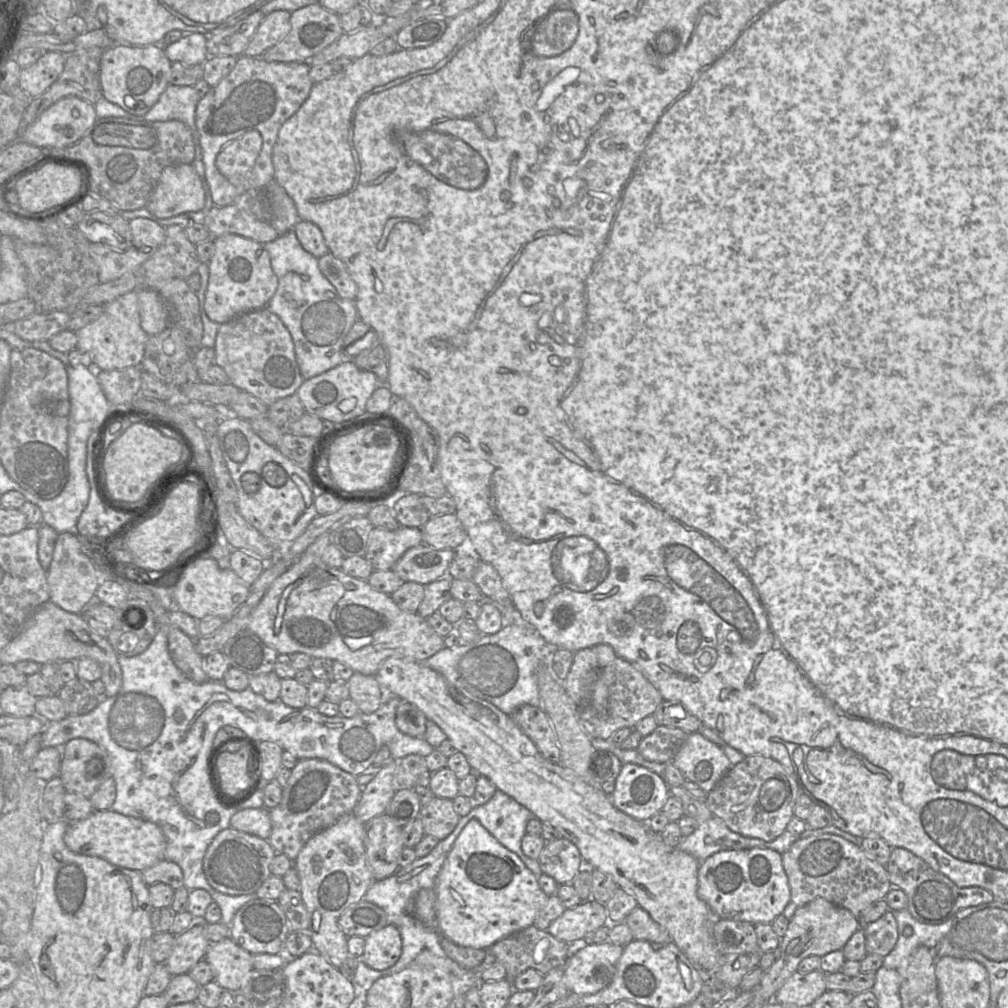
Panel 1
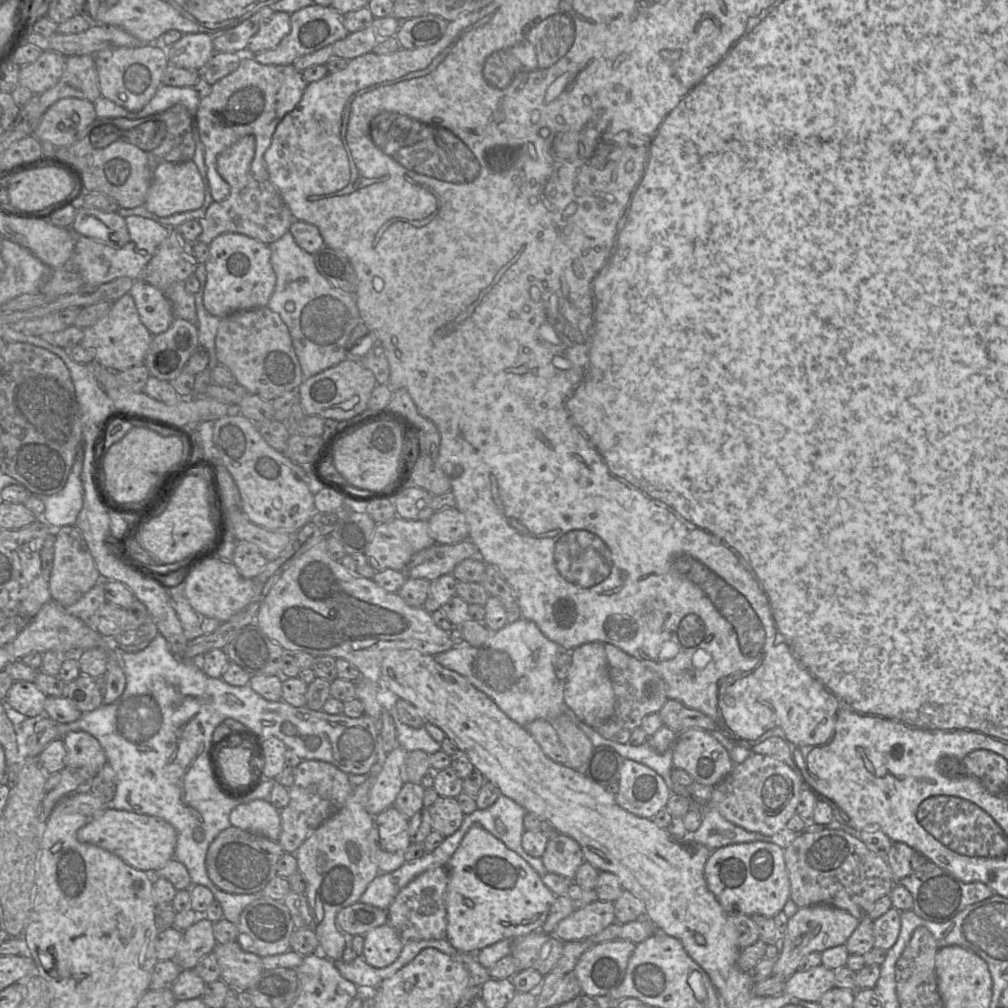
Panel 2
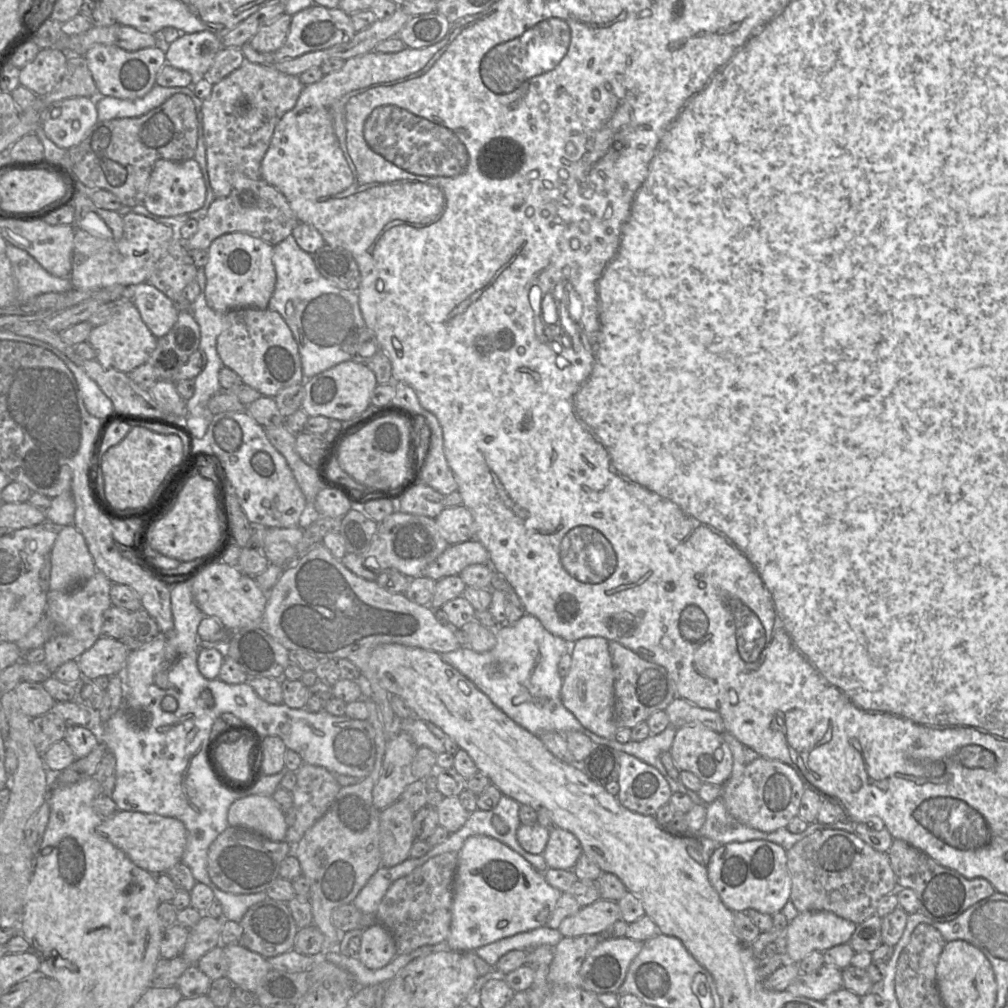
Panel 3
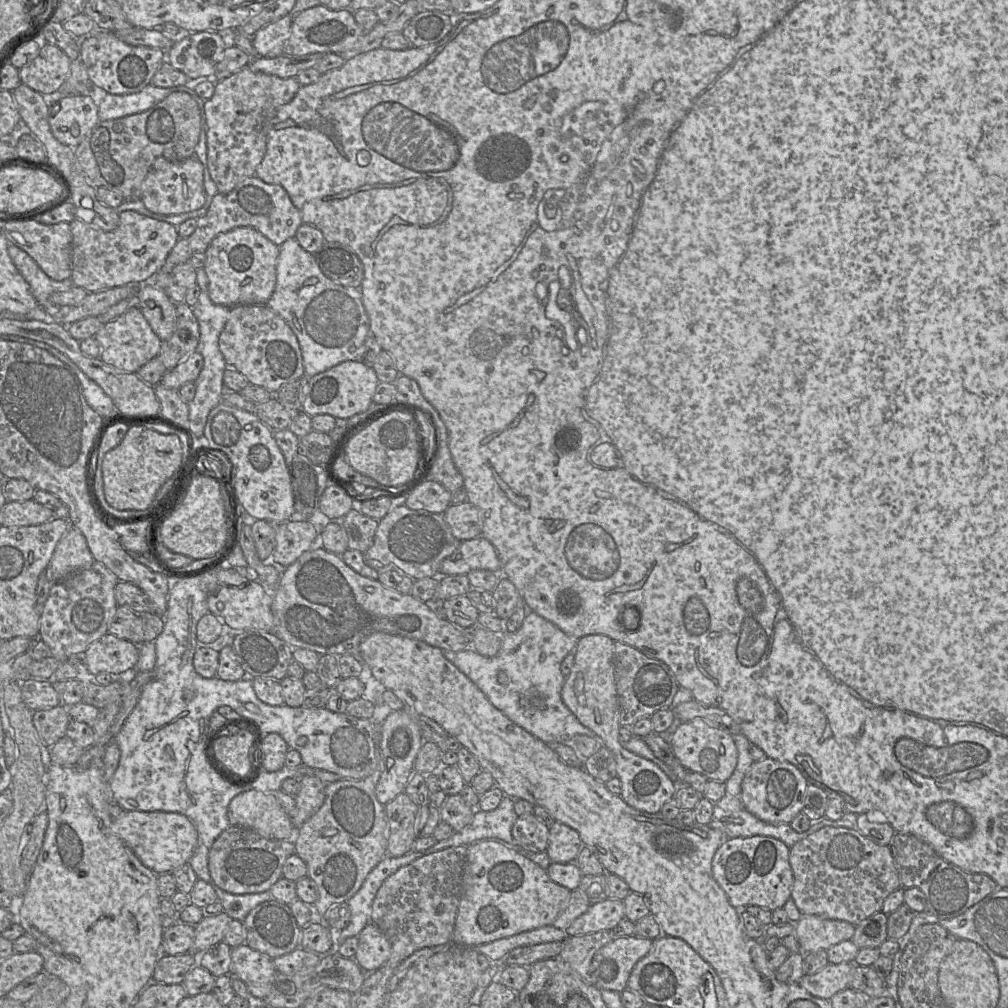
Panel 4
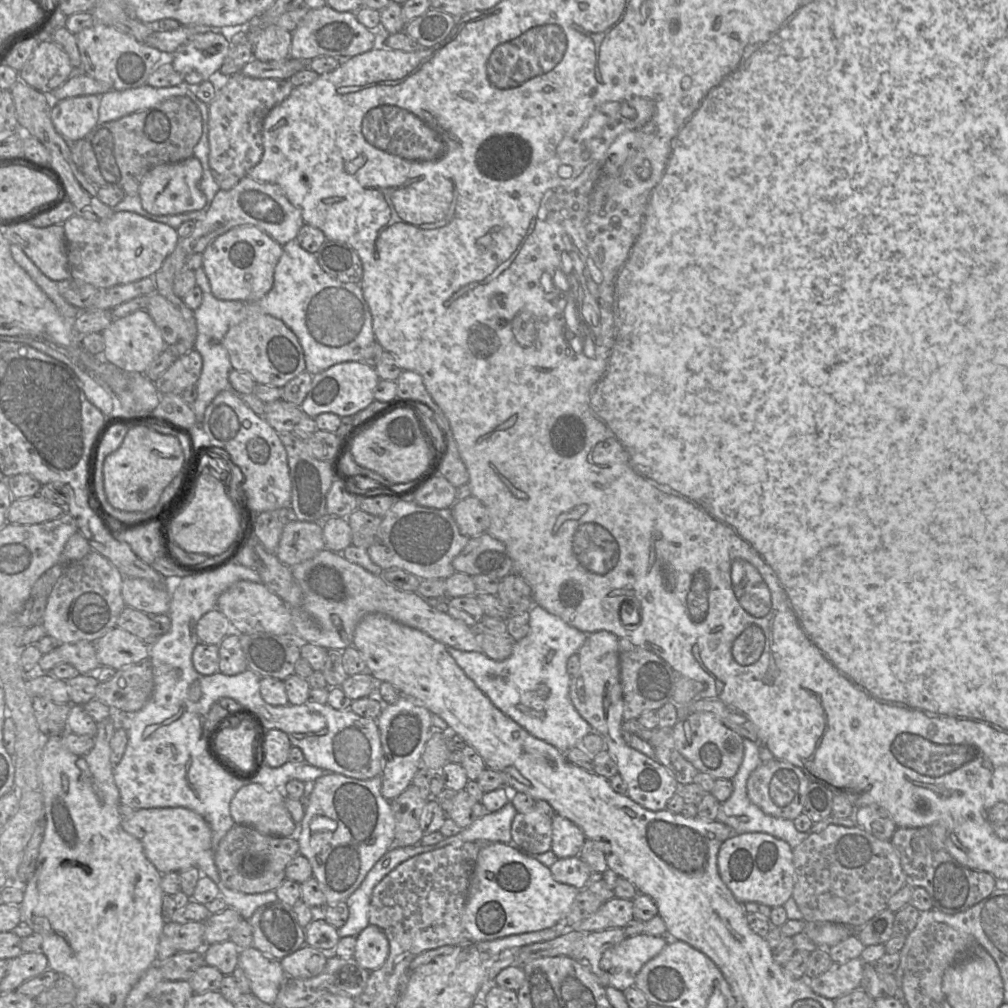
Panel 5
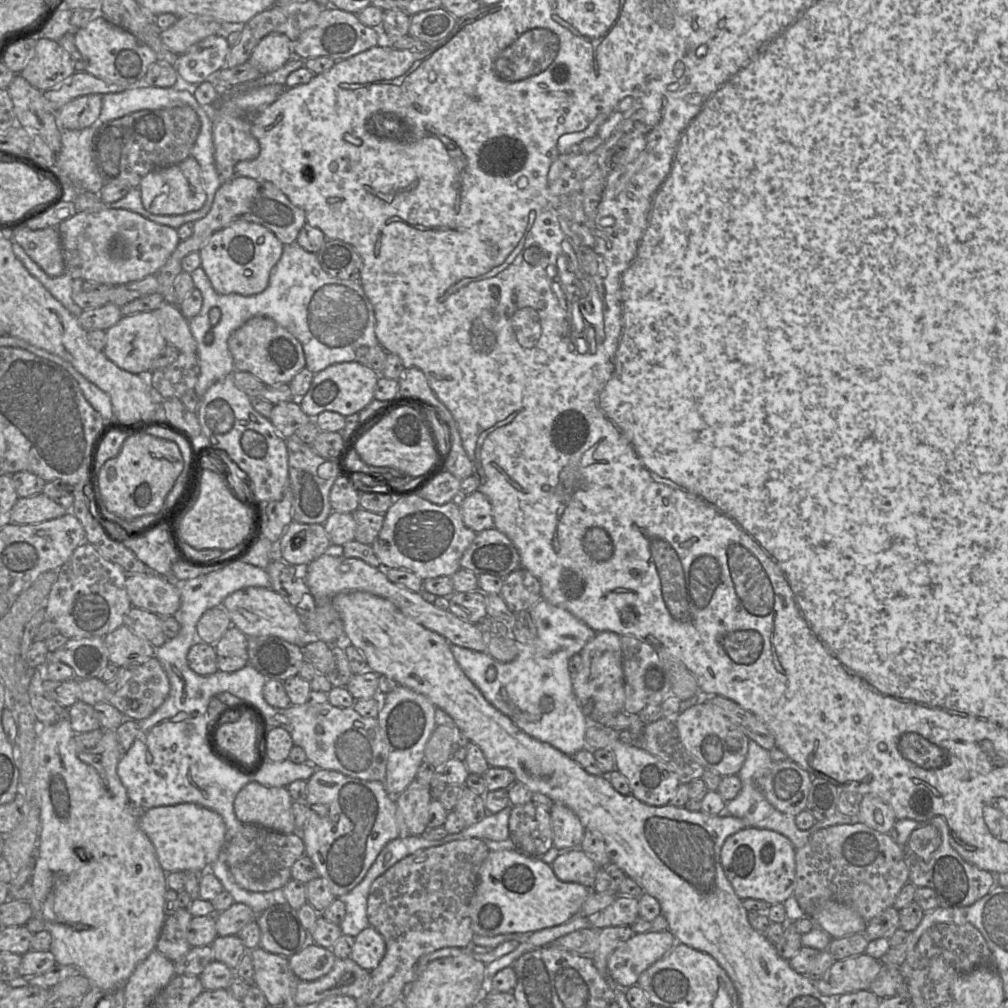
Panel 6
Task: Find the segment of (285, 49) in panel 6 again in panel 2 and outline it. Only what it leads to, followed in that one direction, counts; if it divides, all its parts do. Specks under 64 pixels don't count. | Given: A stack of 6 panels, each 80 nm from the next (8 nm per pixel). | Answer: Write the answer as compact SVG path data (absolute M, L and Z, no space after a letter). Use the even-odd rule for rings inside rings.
M275 12L268 22L263 24L250 39L246 53L255 55L272 50L291 30L291 15L287 12Z

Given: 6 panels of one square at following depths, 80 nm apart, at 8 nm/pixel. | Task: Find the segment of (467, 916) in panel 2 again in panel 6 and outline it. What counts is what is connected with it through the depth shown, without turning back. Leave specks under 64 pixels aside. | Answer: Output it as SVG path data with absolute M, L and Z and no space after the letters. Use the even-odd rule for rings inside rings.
M492 848L480 869L480 878L469 904L469 914L474 935L493 937L509 933L534 933L559 926L579 915L581 907L592 890L574 882L563 882L553 872L551 865L540 857L528 856L515 848Z

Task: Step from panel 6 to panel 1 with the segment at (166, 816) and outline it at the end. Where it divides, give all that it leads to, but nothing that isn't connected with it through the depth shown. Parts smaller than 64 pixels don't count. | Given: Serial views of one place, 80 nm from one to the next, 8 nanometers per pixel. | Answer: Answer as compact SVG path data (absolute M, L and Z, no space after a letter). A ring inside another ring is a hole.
M111 809L94 810L88 817L70 823L64 842L73 852L101 857L113 865L139 872L165 859L166 839L157 824Z

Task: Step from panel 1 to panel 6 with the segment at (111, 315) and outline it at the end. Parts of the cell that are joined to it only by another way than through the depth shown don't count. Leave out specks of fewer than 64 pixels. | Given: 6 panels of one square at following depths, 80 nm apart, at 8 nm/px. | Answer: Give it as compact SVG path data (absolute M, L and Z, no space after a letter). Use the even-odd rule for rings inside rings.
M145 311L122 316L115 325L108 328L106 330L106 344L102 352L119 368L133 374L147 376L151 372L153 360L166 344L154 312Z

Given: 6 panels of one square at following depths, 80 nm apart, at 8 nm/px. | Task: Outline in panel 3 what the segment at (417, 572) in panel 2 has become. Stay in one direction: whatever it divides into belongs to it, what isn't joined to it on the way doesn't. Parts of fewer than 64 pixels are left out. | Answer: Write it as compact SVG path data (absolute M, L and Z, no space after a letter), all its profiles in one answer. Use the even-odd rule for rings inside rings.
M473 538L449 545L440 556L424 569L423 577L438 581L447 576L459 575L469 565L489 564L489 561L487 549L479 540Z

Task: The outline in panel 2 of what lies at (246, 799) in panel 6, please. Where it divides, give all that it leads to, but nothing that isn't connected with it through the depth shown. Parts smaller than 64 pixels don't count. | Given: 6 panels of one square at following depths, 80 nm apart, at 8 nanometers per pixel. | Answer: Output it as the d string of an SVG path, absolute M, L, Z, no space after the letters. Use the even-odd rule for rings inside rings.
M265 799L237 805L231 811L229 820L232 826L274 841L278 840L281 833L280 811Z

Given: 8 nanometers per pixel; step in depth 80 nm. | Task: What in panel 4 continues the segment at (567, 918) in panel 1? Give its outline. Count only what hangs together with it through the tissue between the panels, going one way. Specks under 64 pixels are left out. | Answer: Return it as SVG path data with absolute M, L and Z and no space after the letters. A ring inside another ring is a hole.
M607 898L590 908L565 930L568 936L612 930L625 917L623 900Z

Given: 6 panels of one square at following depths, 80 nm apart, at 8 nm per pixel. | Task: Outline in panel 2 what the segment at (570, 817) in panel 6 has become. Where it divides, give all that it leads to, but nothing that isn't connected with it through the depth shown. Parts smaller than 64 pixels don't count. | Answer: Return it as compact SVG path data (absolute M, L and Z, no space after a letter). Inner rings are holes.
M561 833L548 840L541 859L547 872L561 875L571 881L585 861L578 842Z

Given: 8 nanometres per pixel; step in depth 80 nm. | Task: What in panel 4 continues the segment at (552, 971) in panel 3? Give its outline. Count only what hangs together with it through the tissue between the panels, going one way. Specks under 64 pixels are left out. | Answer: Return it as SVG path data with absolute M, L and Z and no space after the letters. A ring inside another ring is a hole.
M612 930L569 936L563 941L563 949L557 958L568 964L583 981L591 984L591 961L594 954L615 938Z

